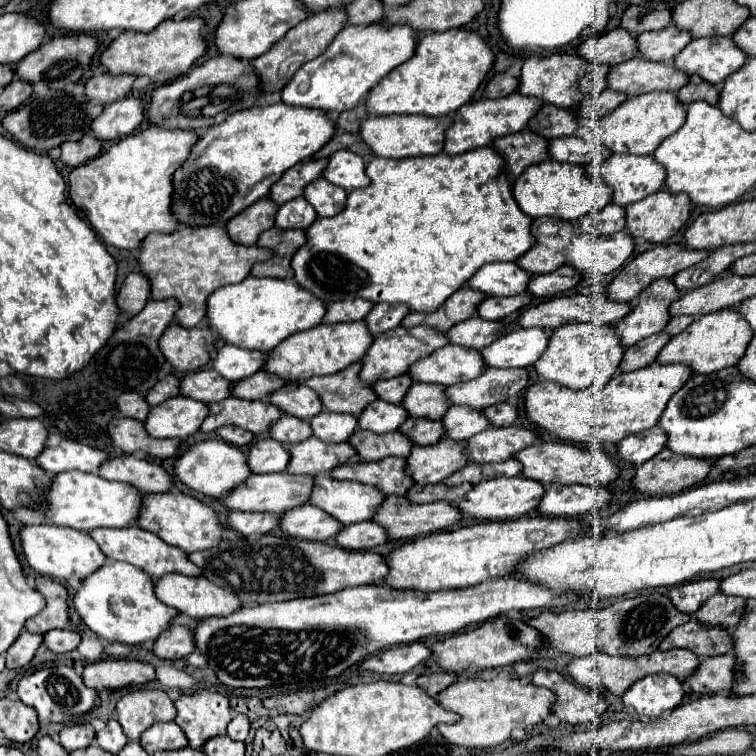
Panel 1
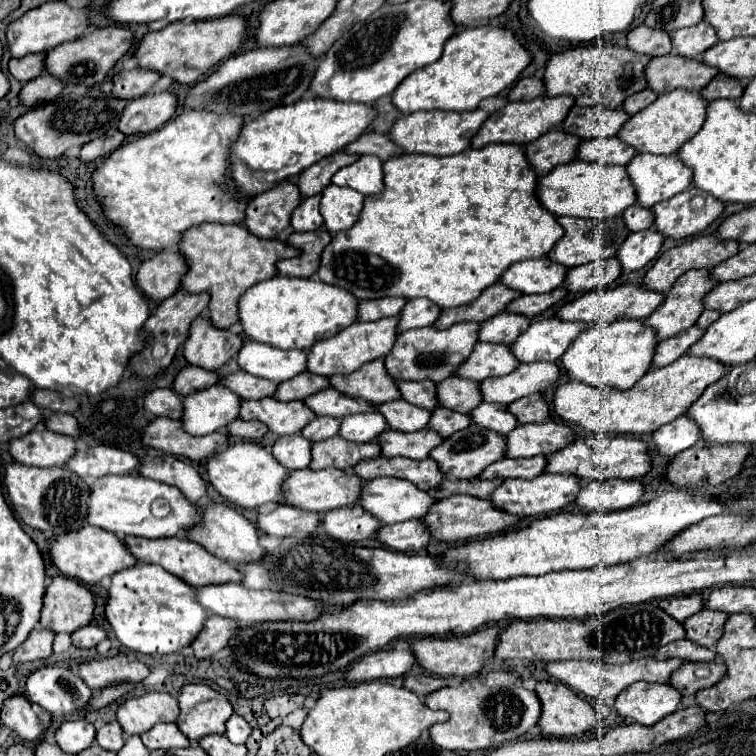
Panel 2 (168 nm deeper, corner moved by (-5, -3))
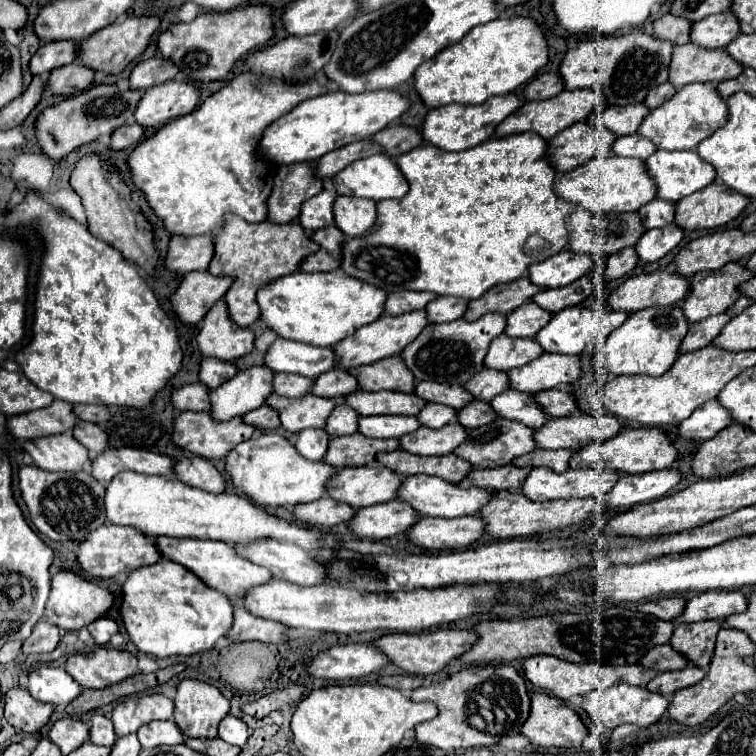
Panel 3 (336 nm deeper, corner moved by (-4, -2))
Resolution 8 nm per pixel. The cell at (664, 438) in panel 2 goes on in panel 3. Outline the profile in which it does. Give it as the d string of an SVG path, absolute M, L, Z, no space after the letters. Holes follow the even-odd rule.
M712 399L704 405L700 405L690 419L686 419L684 423L680 423L680 433L688 439L698 439L698 441L706 441L710 437L714 437L716 433L720 433L724 427L732 425L734 419L728 413L728 409L724 409L718 399Z

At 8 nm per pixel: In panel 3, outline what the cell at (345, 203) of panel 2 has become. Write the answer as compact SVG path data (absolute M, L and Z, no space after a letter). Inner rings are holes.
M344 197L336 199L336 225L350 237L358 237L376 223L376 201Z

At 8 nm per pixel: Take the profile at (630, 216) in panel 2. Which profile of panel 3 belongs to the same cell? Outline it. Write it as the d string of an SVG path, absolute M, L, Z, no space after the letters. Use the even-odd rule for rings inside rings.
M652 199L648 205L644 205L640 211L640 217L644 219L644 227L654 229L654 227L664 227L674 221L676 215L676 205L668 203L664 199Z

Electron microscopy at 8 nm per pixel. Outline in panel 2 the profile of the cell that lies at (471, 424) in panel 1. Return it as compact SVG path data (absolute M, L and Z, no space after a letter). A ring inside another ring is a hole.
M479 404L477 408L473 408L469 412L471 416L471 422L475 426L481 426L481 428L489 428L493 432L503 432L503 434L509 434L515 426L517 426L517 420L515 416L511 416L507 412L507 406L501 406L501 404Z

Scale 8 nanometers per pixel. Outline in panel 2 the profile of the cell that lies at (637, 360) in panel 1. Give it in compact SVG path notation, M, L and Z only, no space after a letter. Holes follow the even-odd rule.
M693 326L685 332L679 332L677 336L673 338L667 338L667 340L661 340L657 346L655 346L655 354L653 354L653 368L661 368L661 366L667 366L671 364L673 360L677 360L679 356L683 356L687 352L687 348L691 344L695 344L699 338L701 338L703 330Z

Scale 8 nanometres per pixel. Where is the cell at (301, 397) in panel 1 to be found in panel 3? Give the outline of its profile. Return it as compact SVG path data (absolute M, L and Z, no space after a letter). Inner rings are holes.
M356 391L348 395L346 401L360 415L418 415L426 405L418 395L400 391Z

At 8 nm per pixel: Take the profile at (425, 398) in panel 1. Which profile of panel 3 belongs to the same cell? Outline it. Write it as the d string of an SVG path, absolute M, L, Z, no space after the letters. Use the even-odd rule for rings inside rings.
M484 369L480 371L480 375L476 375L476 379L470 379L464 387L468 387L468 391L472 391L478 401L490 403L496 395L510 389L510 379L506 371Z

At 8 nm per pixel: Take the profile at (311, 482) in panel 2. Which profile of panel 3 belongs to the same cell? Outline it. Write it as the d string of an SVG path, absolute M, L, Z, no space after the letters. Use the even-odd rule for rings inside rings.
M384 465L346 467L336 471L328 483L328 497L348 503L356 509L396 499L404 475L390 471Z

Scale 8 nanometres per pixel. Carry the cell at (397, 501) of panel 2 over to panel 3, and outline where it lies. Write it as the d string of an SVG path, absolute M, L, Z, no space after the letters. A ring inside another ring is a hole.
M410 475L402 483L402 487L398 491L398 499L408 501L412 507L416 507L420 511L420 515L426 515L426 517L462 517L462 515L478 513L494 493L496 491L482 489L482 487L462 489L462 487L456 487L454 483L448 483L446 479L440 479L434 475Z

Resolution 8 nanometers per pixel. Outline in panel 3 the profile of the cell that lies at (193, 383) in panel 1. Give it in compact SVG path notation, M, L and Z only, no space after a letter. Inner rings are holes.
M276 373L274 377L274 391L282 397L304 397L312 391L316 379L292 373Z

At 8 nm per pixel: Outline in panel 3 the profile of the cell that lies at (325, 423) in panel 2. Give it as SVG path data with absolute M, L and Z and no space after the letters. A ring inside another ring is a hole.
M338 401L338 405L334 407L332 415L328 417L328 423L326 423L326 431L330 437L336 437L336 435L350 435L350 433L356 433L358 431L358 413L344 401Z

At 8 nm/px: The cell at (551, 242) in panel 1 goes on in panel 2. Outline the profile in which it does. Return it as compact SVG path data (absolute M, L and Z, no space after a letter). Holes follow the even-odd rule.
M569 216L557 218L557 222L561 224L561 228L565 230L563 238L553 246L553 250L547 254L547 258L551 262L557 262L565 268L575 268L593 260L601 260L601 258L611 258L613 252L617 252L617 248L623 244L625 236L629 234L629 230L625 228L621 216L617 218L609 218L609 220L569 220ZM605 232L607 232L607 240L605 240Z

